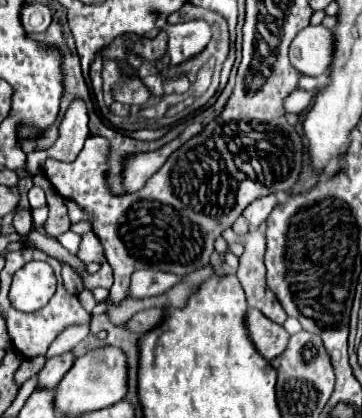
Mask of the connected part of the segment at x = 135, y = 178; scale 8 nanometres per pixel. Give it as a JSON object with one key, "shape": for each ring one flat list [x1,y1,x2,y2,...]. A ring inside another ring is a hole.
{"shape":[[192,122,188,124,188,128,178,136,174,138,172,142,164,144,162,148,158,150,152,150,152,152,138,152,138,154,130,154,126,160,124,160,124,170,122,170,122,188,126,194,132,194,136,190,140,190,152,174,156,174,156,170,162,168,162,164,166,162,166,158,178,150,182,146,182,142,186,142,190,136,194,136,196,132,200,132,204,124,200,122]]}

